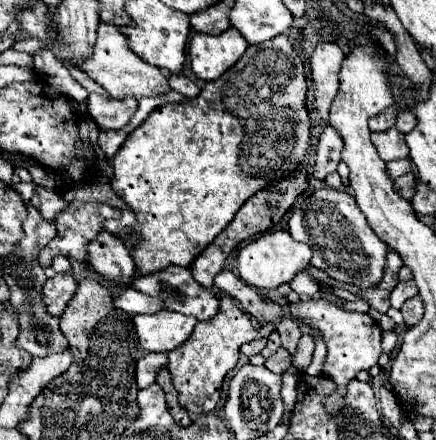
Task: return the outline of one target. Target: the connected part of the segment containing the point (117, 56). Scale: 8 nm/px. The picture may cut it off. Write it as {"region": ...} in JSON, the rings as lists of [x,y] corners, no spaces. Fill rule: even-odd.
{"region":[[[105,22],[99,24],[93,52],[85,58],[75,58],[75,64],[89,78],[93,78],[97,84],[101,84],[113,98],[127,98],[127,96],[143,98],[143,96],[157,96],[157,94],[169,92],[169,84],[167,84],[167,78],[163,76],[163,72],[159,68],[147,64],[145,60],[141,60],[129,48],[127,36],[113,24],[105,24]]]}

